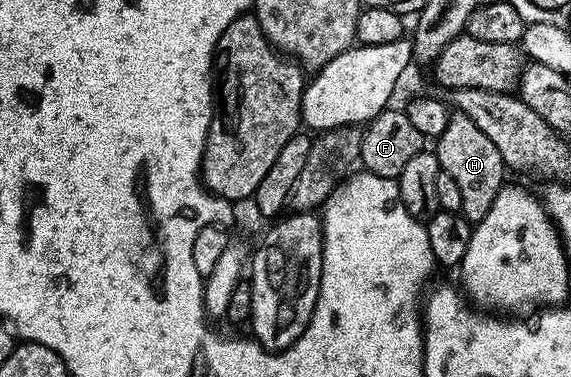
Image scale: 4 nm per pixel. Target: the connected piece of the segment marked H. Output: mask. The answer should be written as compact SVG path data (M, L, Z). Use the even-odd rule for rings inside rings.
M460 113L450 114L447 129L435 140L435 150L439 157L441 170L457 182L463 197L460 213L467 217L471 224L477 224L487 217L491 205L495 205L495 197L499 197L502 187L506 186L507 168L503 157L499 157L499 149L491 142L491 137L471 121L471 117Z

